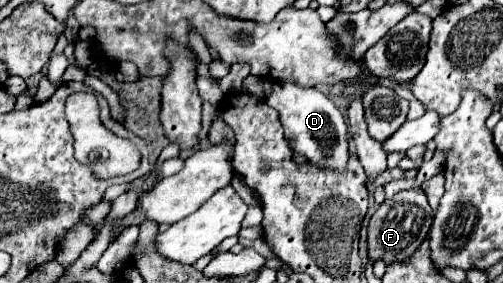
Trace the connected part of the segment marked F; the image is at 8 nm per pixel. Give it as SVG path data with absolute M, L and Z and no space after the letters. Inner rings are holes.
M408 189L396 193L392 199L386 199L376 209L376 213L368 223L368 255L372 259L384 259L386 263L410 257L410 253L418 249L420 241L428 237L432 221L434 221L434 211L426 201L424 191Z

